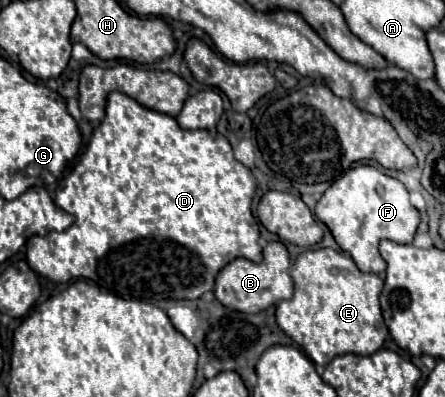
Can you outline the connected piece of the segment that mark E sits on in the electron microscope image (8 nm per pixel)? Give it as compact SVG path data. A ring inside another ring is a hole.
M309 249L297 257L291 277L295 293L289 301L279 303L277 323L305 349L313 363L327 365L337 355L353 353L365 357L381 349L389 331L379 307L383 289L379 275L359 271L349 255L335 249Z

